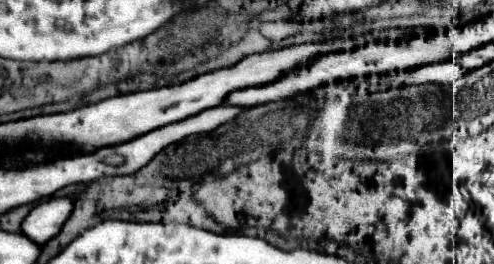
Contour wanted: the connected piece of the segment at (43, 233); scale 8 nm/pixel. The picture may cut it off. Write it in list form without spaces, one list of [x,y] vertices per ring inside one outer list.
[[[55,197],[39,203],[23,221],[21,231],[37,245],[53,239],[73,211],[73,197]]]

